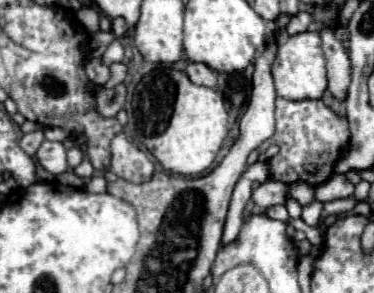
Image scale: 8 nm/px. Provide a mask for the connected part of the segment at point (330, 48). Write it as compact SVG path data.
M322 28L322 50L328 62L328 88L336 98L346 98L350 84L350 60L344 44L334 36L330 28Z

